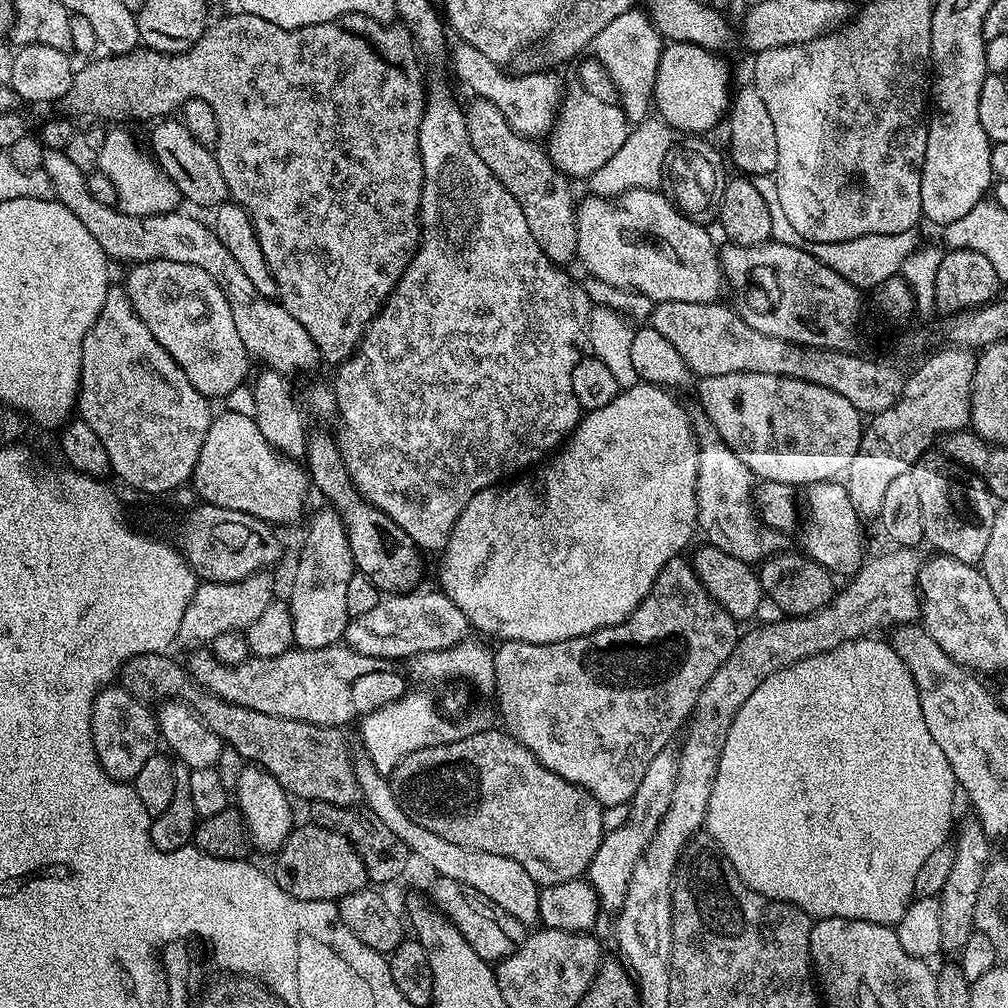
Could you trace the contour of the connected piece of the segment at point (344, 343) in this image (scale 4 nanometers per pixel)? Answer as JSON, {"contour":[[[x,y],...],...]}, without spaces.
{"contour":[[[236,10],[233,13],[233,16],[228,16],[217,24],[215,21],[205,28],[202,38],[198,38],[198,42],[185,52],[156,52],[153,48],[140,46],[135,52],[127,52],[121,56],[104,54],[101,55],[101,60],[96,60],[85,68],[77,67],[73,71],[70,90],[66,90],[62,104],[73,112],[73,117],[97,116],[100,120],[124,122],[120,120],[133,116],[136,120],[152,122],[165,114],[175,113],[172,111],[175,108],[177,111],[188,100],[202,98],[202,102],[208,102],[217,118],[214,151],[218,170],[222,170],[222,178],[226,178],[229,197],[250,214],[254,234],[258,234],[258,246],[262,248],[266,266],[270,266],[270,274],[274,274],[279,303],[302,324],[302,330],[310,334],[316,349],[320,351],[321,361],[329,360],[332,366],[339,366],[355,352],[369,322],[383,308],[385,300],[396,288],[396,283],[402,278],[420,244],[420,199],[424,171],[418,134],[426,99],[424,72],[420,69],[421,57],[411,32],[403,24],[383,24],[363,12],[351,12],[337,20],[301,28],[274,26],[274,22],[266,22],[266,18],[258,18],[258,14],[249,12]]]}

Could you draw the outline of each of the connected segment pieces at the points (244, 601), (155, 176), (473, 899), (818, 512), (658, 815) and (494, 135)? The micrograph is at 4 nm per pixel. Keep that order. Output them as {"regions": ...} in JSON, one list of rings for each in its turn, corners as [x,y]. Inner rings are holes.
{"regions":[[[[257,574],[250,578],[242,578],[238,582],[197,583],[194,594],[186,606],[186,614],[182,614],[182,626],[178,626],[176,644],[179,647],[188,648],[187,650],[196,650],[201,646],[207,645],[214,638],[218,638],[220,634],[247,630],[262,615],[262,610],[266,610],[266,606],[272,604],[273,599],[272,580],[268,577],[268,574]]],[[[123,127],[113,128],[116,128],[113,132],[105,134],[104,141],[99,141],[100,163],[98,168],[99,171],[106,174],[106,178],[110,178],[110,182],[114,182],[119,211],[135,216],[154,216],[157,212],[177,211],[181,207],[182,197],[172,179],[164,175],[147,155],[144,157],[140,153],[139,146],[132,141],[131,136],[120,129]]],[[[445,876],[433,879],[431,903],[447,916],[458,930],[462,930],[462,938],[474,946],[474,954],[478,954],[483,960],[499,962],[505,960],[518,946],[522,946],[526,935],[525,925],[520,924],[502,906],[498,906],[486,894],[474,890],[474,886],[465,886],[463,882],[454,882],[454,878]]],[[[823,480],[817,484],[807,485],[806,492],[808,492],[808,517],[803,517],[802,527],[800,532],[799,547],[812,560],[817,560],[821,566],[827,568],[833,574],[841,572],[844,578],[851,577],[856,571],[860,569],[862,557],[860,557],[860,524],[862,524],[862,517],[856,513],[854,502],[850,502],[850,494],[847,487],[840,482],[829,482]]],[[[671,747],[663,748],[650,762],[646,774],[638,790],[632,796],[627,809],[628,821],[621,828],[605,831],[604,840],[598,846],[594,858],[590,862],[586,879],[600,899],[601,909],[605,913],[615,914],[624,904],[624,895],[630,886],[630,878],[634,874],[634,866],[642,858],[642,854],[650,846],[666,810],[670,810],[670,798],[674,795],[674,782],[678,778],[679,755]]],[[[483,98],[473,101],[472,105],[467,105],[464,117],[478,158],[482,158],[482,162],[490,166],[490,174],[494,174],[494,178],[514,194],[514,202],[522,206],[526,226],[530,226],[530,234],[534,234],[534,242],[538,242],[546,258],[557,266],[568,266],[571,260],[577,259],[578,250],[577,205],[574,200],[572,204],[569,177],[556,169],[547,151],[536,145],[539,143],[527,136],[519,136],[494,102]]]]}

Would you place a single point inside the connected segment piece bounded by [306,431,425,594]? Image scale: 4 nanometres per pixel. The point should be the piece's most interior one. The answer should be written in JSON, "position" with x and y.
{"position":[382,551]}

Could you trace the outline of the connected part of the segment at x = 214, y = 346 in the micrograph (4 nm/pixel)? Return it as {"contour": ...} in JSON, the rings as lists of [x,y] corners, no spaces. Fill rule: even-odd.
{"contour":[[[151,260],[135,265],[131,269],[126,283],[126,291],[138,318],[146,322],[146,330],[158,338],[162,350],[178,362],[178,366],[190,378],[190,386],[209,398],[228,396],[240,388],[244,379],[247,381],[250,357],[246,346],[242,346],[242,337],[234,327],[234,314],[230,314],[230,304],[224,291],[202,270],[193,264],[182,262],[166,262],[165,260]]]}

